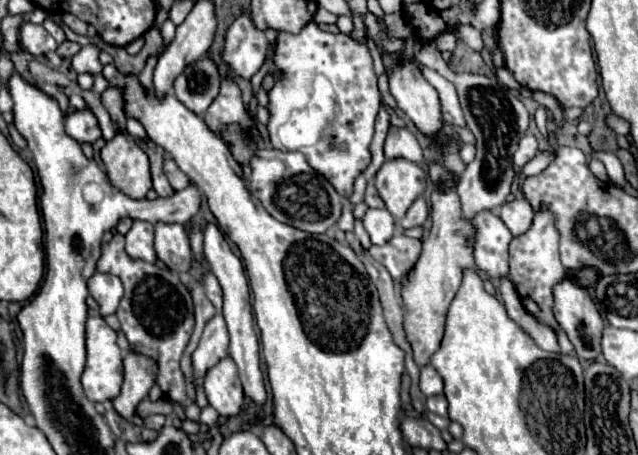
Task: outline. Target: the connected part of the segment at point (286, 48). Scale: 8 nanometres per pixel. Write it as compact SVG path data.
M309 22L297 34L279 32L273 64L279 72L279 78L275 80L275 86L269 90L269 104L267 104L269 110L267 132L271 146L277 150L285 148L303 152L311 168L323 174L343 198L349 198L353 194L355 178L371 162L369 144L373 138L375 116L381 108L377 74L367 46L351 40L347 34L323 32L315 22Z

